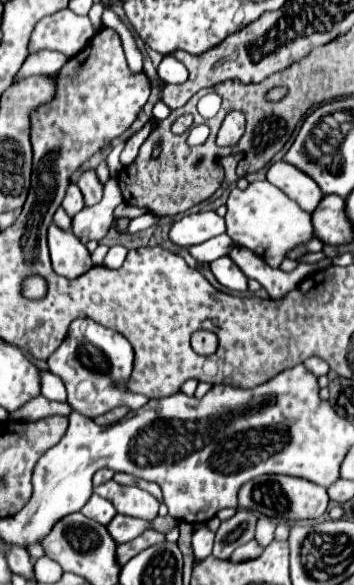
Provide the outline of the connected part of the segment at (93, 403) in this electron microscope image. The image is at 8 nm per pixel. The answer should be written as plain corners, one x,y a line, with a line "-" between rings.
74,320
60,348
46,362
48,370
62,378
68,390
68,404
88,418
96,418
118,406
138,410
148,402
146,396
128,392
128,378
134,368
134,350
130,342
122,334
104,328
94,320

